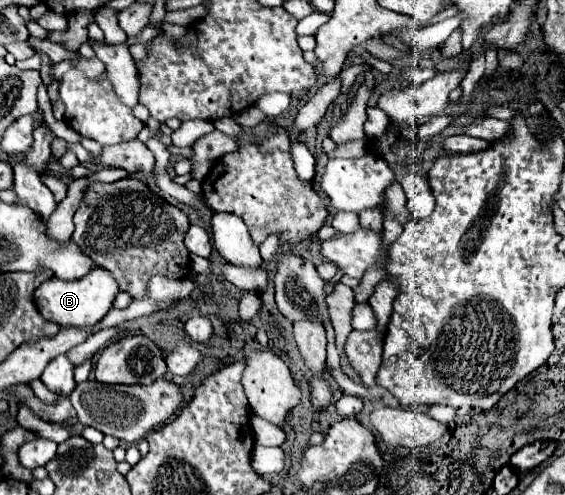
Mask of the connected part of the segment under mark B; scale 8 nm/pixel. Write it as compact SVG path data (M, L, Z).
M95 267L91 273L75 281L61 281L57 277L49 279L47 283L39 285L39 291L35 291L35 303L39 303L39 313L43 315L43 319L51 319L61 327L89 327L99 323L107 315L117 293L119 287L111 273L103 267Z

